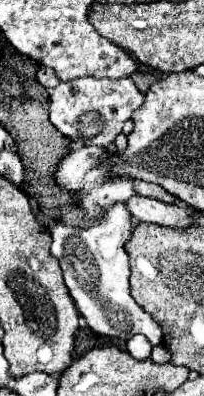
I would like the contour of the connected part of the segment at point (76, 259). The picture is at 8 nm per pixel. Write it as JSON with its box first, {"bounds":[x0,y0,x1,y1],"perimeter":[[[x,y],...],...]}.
{"bounds":[49,223,163,345],"perimeter":[[[51,223],[49,233],[53,237],[51,253],[61,261],[61,271],[69,295],[75,301],[79,313],[87,319],[89,327],[107,337],[131,339],[141,333],[151,345],[163,341],[161,325],[145,313],[129,293],[129,263],[127,257],[111,257],[111,241],[91,241],[91,229],[67,227],[63,223]]]}

